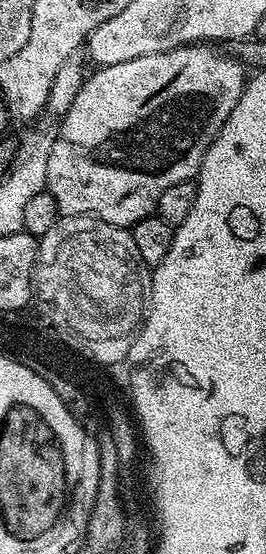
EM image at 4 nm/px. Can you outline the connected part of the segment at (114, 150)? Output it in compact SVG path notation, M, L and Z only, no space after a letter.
M208 43L184 44L182 48L172 48L169 52L151 54L143 58L131 58L131 62L119 62L115 66L101 66L96 69L93 77L86 79L81 85L79 94L71 102L71 106L63 113L65 120L61 124L61 137L54 139L49 146L47 158L47 182L45 187L55 198L62 217L67 216L91 216L99 220L105 220L109 224L117 224L120 228L129 228L138 224L143 218L154 215L157 210L159 197L163 190L175 186L175 182L183 182L196 177L201 169L203 158L211 146L211 142L221 132L221 127L227 122L231 110L235 110L235 102L239 102L241 92L247 83L246 65L238 62L232 55L224 56L220 47L210 46Z

